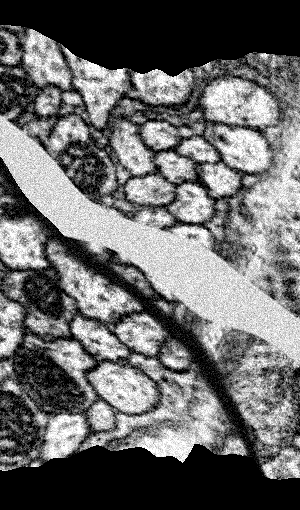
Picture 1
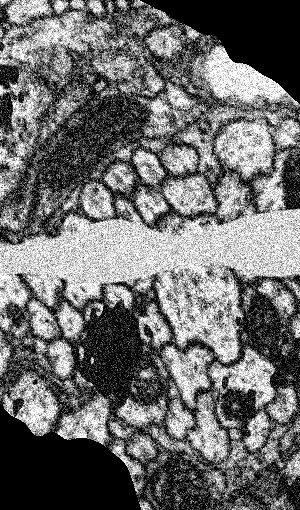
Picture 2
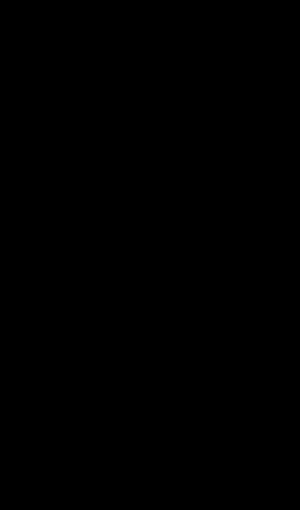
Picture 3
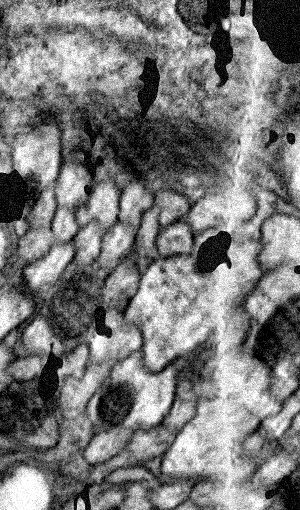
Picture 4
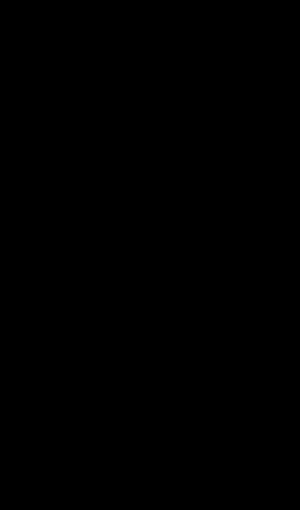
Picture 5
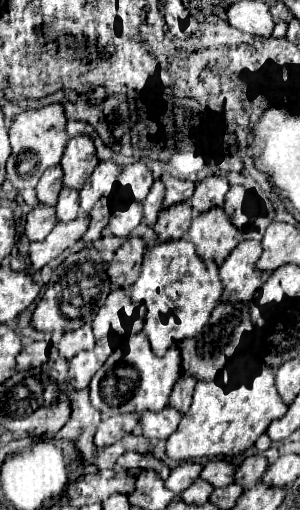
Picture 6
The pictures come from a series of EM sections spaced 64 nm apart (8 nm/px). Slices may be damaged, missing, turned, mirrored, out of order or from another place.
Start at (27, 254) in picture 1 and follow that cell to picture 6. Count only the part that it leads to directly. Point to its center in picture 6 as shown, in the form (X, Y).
(132, 380)

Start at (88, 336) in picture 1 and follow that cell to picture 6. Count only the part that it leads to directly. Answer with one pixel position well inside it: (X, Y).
(239, 273)

